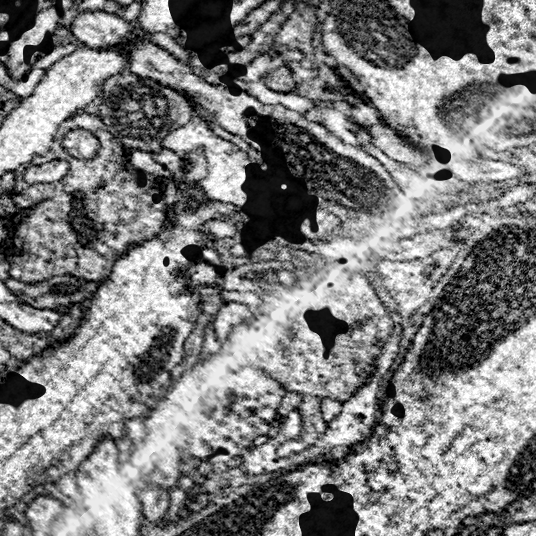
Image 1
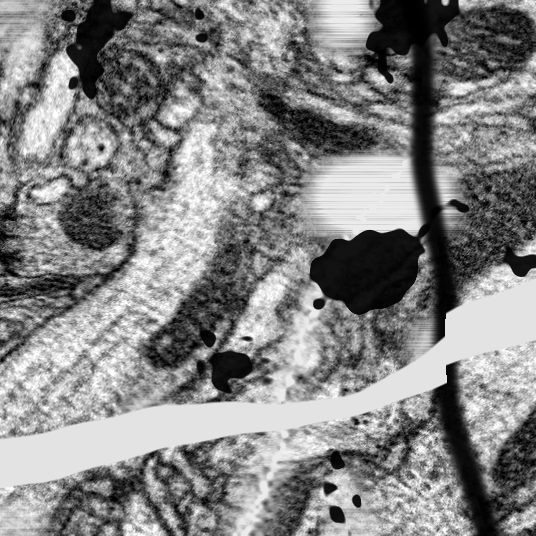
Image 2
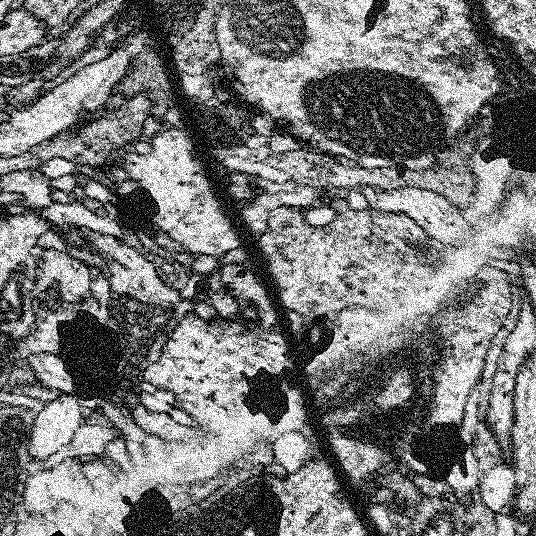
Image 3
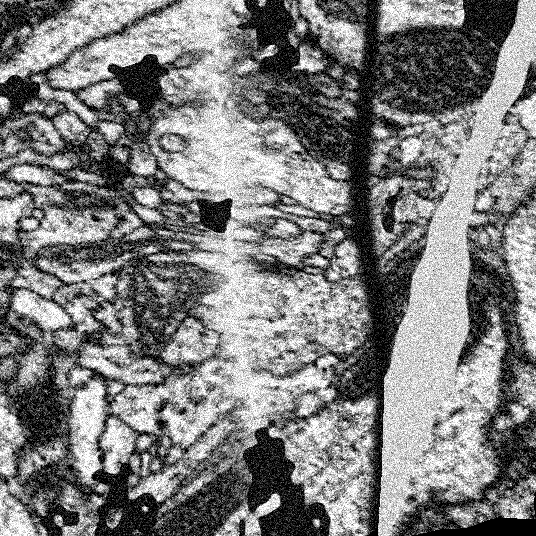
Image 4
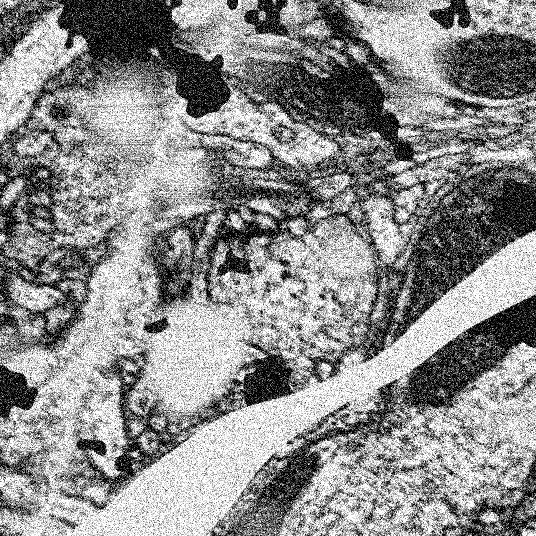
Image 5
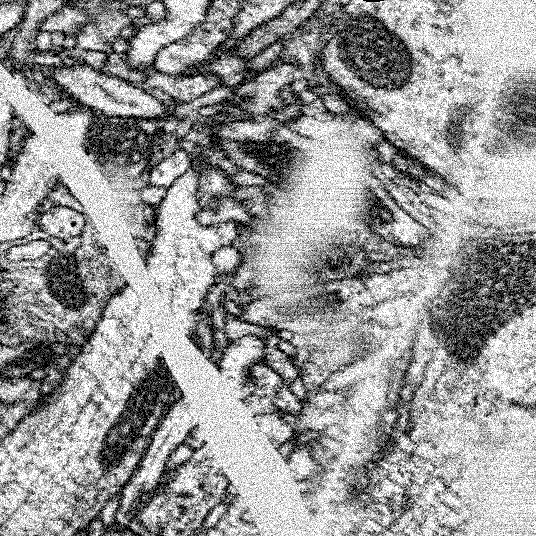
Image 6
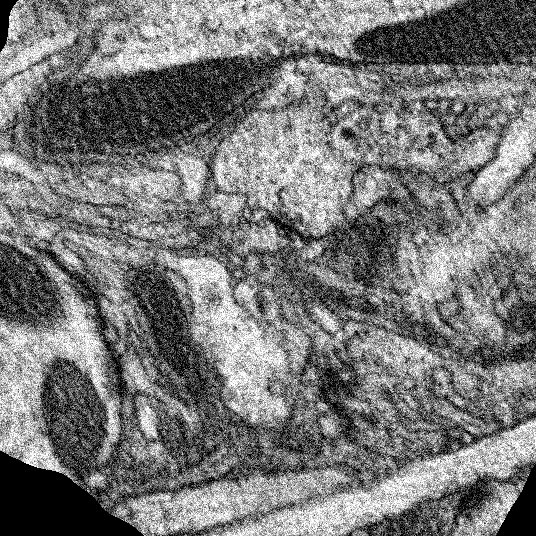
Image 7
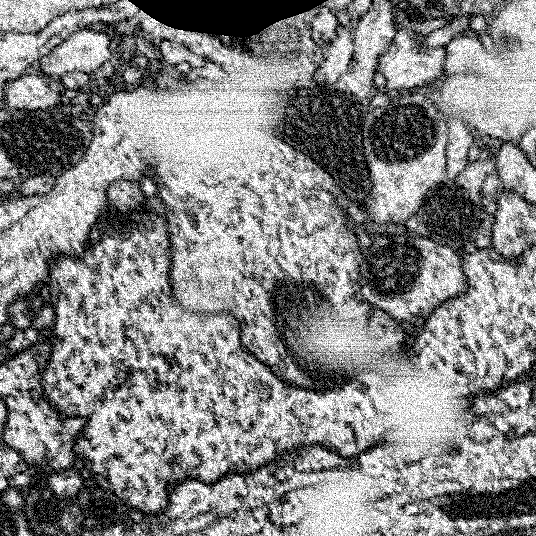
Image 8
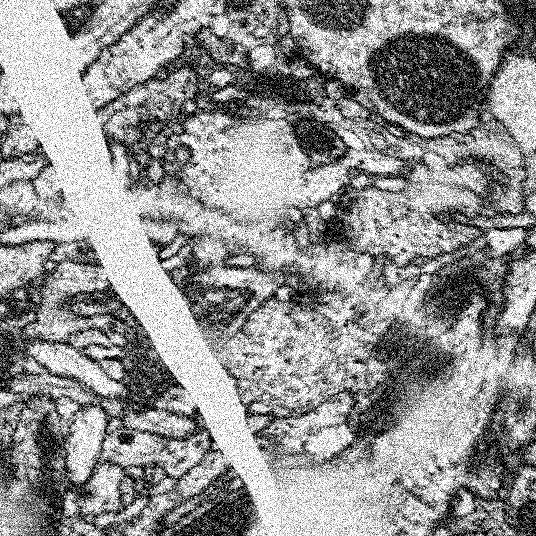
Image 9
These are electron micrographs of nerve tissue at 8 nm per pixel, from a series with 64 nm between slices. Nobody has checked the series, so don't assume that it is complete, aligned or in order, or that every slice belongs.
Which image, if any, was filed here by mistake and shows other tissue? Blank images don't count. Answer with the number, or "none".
8

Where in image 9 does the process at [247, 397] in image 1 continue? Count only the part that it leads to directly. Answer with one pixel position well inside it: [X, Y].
[131, 449]

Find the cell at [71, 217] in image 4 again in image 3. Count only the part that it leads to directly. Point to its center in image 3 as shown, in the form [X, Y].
[64, 305]

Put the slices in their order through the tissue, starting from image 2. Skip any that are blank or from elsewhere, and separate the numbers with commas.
2, 6, 1, 5, 7, 4, 9, 3

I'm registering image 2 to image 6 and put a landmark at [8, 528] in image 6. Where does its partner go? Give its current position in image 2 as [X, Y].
[44, 413]

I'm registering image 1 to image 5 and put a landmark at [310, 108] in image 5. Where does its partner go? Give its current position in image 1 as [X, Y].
[319, 177]

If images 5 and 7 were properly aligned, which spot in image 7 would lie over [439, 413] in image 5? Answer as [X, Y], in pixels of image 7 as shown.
[219, 53]

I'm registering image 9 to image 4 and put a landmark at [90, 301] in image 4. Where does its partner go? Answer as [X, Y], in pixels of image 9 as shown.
[97, 342]

